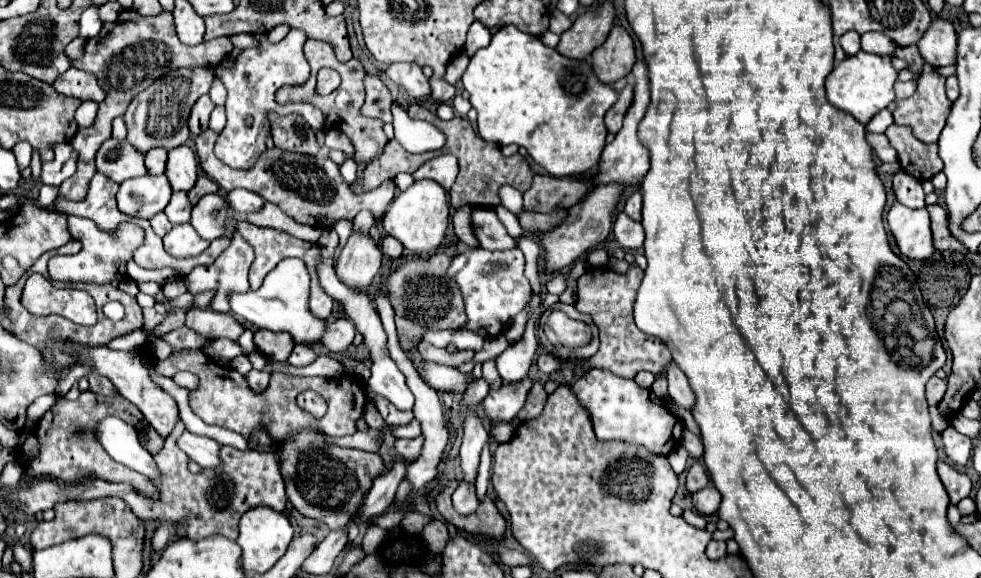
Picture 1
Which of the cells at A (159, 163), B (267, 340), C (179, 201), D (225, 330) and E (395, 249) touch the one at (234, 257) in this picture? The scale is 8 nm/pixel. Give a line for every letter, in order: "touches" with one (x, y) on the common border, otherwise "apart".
A: apart
B: apart
C: apart
D: touches (218, 311)
E: apart

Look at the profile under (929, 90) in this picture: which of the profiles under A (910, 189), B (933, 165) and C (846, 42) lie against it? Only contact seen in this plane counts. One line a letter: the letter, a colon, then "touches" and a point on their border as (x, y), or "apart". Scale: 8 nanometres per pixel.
A: apart
B: touches (914, 133)
C: apart

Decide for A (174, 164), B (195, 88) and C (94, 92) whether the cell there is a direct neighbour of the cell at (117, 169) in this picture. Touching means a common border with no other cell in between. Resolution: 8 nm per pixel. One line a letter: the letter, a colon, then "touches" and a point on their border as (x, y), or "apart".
A: apart
B: touches (135, 146)
C: apart

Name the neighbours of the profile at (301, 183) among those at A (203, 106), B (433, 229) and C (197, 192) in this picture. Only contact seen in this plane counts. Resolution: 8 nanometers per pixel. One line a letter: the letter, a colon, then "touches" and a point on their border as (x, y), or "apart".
A: touches (200, 133)
B: touches (388, 205)
C: touches (210, 178)

